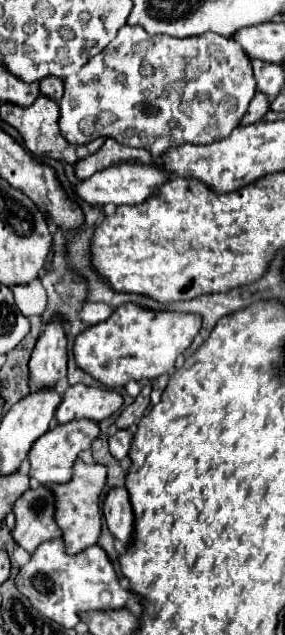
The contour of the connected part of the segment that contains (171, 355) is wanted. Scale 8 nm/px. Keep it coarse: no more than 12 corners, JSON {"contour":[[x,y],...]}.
{"contour":[[121,304],[75,364],[107,388],[173,370],[199,316]]}

